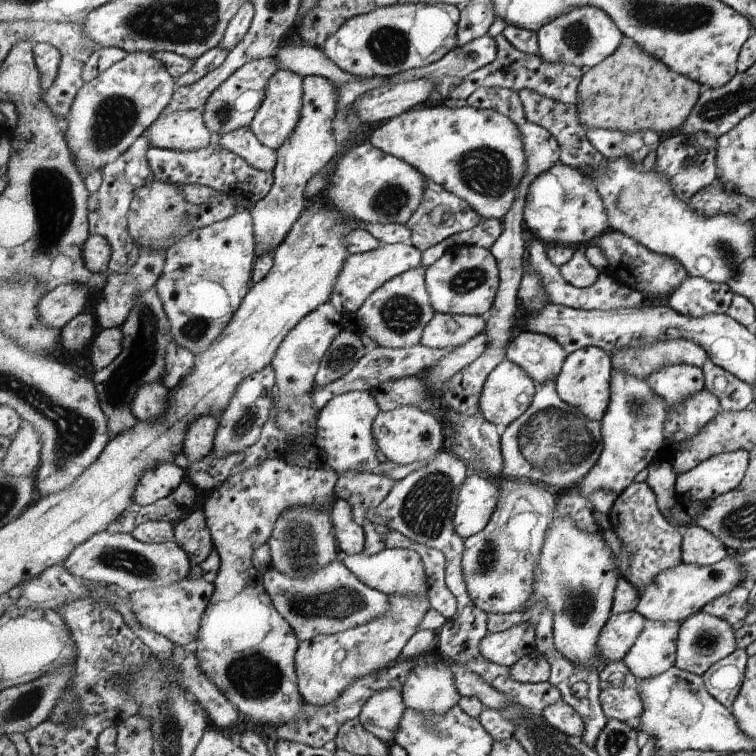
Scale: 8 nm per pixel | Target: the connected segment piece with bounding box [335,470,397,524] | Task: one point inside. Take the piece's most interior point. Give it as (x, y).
(365, 491)

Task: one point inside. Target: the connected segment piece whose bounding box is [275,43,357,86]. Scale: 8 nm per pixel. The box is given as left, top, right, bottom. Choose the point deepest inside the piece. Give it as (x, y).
(304, 59)

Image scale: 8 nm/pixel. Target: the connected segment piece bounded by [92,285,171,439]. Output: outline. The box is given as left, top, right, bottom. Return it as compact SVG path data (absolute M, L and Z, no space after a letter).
M157 285L153 286L151 290L147 290L145 294L141 294L141 298L137 300L135 304L135 310L131 314L131 318L122 326L123 334L123 352L115 359L113 364L110 364L107 368L100 371L95 371L92 379L95 382L95 388L97 388L97 394L99 404L103 408L103 412L106 413L109 430L112 435L112 439L123 434L125 430L133 428L139 421L134 412L131 410L135 394L149 382L159 382L163 379L165 374L165 358L163 354L167 352L167 346L170 344L170 320L167 316L166 310L163 306L163 301L159 298L159 292L157 292Z

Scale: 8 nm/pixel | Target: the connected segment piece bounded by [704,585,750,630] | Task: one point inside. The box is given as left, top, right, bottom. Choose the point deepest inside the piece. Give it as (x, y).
(734, 606)

